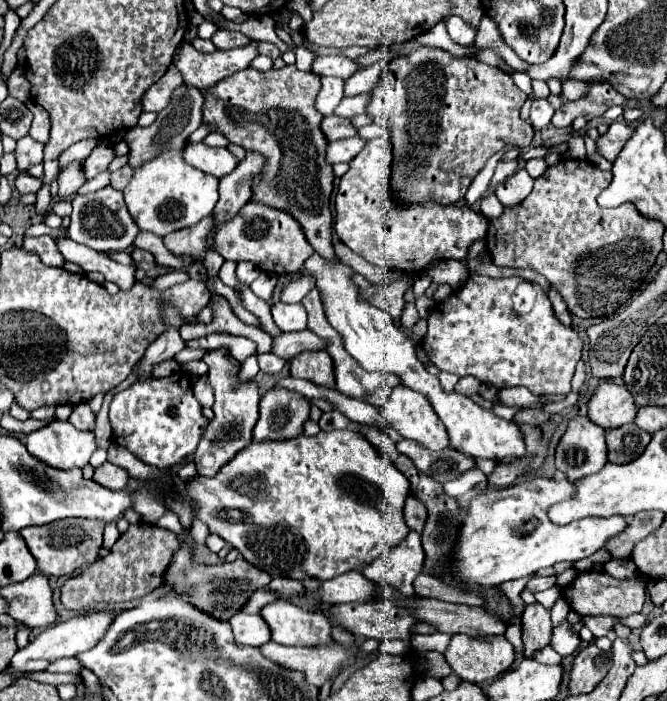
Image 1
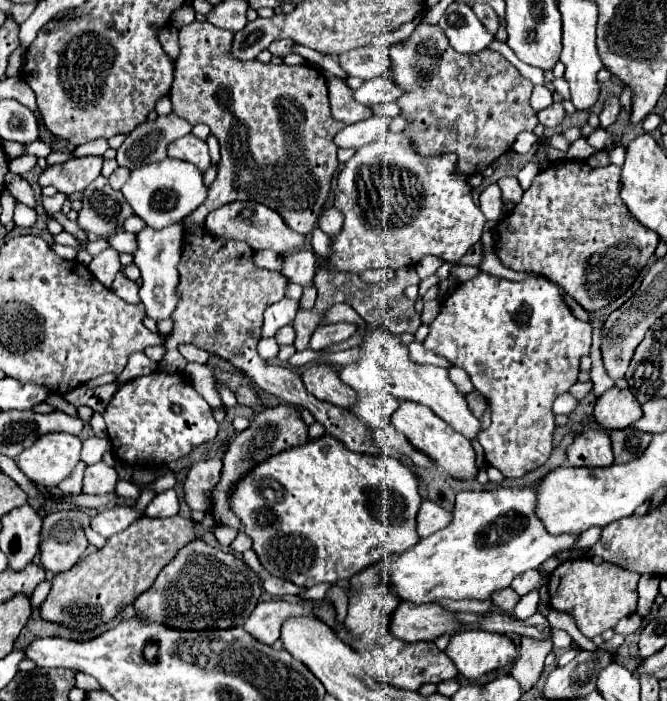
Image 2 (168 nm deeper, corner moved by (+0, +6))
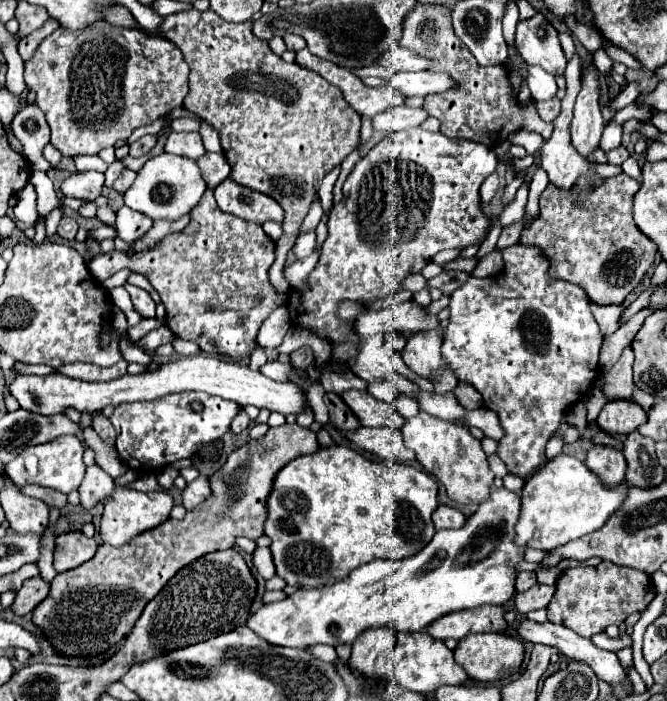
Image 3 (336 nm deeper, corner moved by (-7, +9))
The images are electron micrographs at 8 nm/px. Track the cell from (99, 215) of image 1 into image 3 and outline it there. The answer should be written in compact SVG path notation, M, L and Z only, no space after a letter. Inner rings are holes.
M115 161L113 165L109 165L109 169L105 171L105 187L107 187L107 189L111 189L111 187L113 187L113 181L121 175L121 171L123 171L123 169L125 169L125 167L123 167L119 161Z

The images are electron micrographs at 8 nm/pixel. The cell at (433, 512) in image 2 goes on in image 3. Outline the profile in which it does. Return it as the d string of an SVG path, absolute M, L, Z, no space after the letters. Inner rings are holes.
M439 505L433 513L435 529L457 529L465 525L465 515L449 505Z

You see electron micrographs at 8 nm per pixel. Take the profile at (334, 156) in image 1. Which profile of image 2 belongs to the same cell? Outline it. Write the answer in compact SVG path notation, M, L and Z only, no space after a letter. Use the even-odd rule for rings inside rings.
M370 116L368 120L360 120L352 126L346 126L336 138L338 148L360 148L364 144L370 144L378 138L382 132L390 132L392 118L382 118L382 116Z

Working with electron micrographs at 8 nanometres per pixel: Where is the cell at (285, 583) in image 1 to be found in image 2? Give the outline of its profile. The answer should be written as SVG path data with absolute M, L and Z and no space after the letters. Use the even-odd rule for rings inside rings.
M270 576L264 580L264 590L272 596L286 596L286 594L298 594L302 592L304 588L298 588L296 584L288 582L288 580L282 580L282 578L276 578L276 576Z

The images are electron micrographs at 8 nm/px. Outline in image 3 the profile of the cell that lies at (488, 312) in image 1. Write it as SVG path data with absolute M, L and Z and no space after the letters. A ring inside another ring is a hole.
M517 243L501 252L504 271L485 279L469 277L469 281L451 295L451 315L441 351L457 379L471 383L483 395L483 405L499 415L505 437L497 445L497 455L509 473L527 477L545 463L545 445L555 433L563 411L583 399L591 389L597 377L603 335L589 309L587 293L579 285L551 279L547 275L549 263L541 255L541 249Z

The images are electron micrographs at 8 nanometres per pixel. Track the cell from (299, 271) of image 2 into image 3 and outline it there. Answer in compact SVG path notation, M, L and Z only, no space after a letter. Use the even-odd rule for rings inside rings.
M315 231L311 233L305 233L301 235L297 241L295 241L295 247L293 247L293 253L297 259L303 259L307 255L311 255L315 249Z

